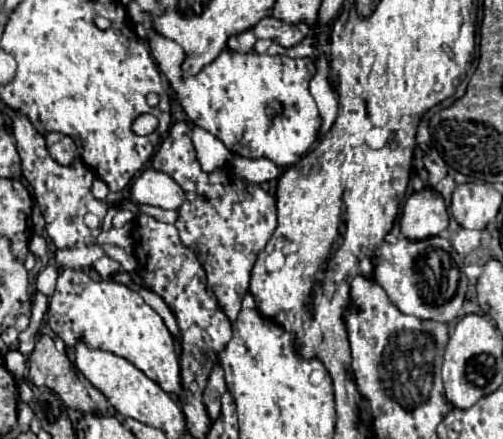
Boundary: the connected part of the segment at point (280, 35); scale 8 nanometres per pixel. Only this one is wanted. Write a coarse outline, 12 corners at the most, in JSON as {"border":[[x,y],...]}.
{"border":[[274,16],[258,20],[256,38],[284,48],[302,42],[308,24],[288,24]]}

